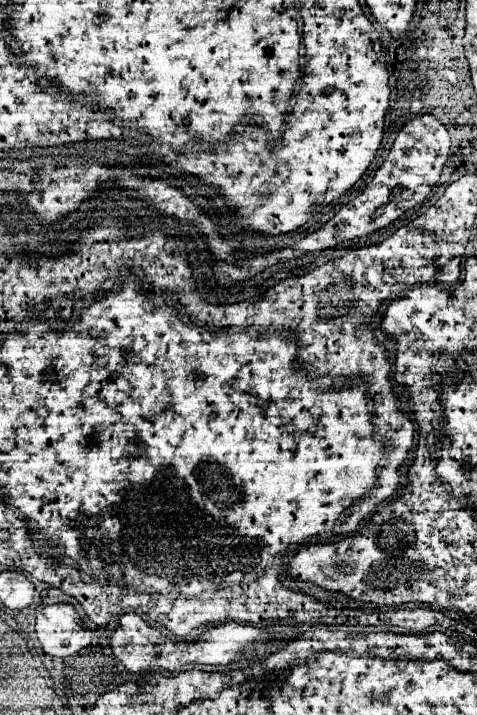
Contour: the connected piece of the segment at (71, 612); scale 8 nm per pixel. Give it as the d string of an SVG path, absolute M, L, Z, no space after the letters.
M71 603L45 605L37 613L35 633L45 653L55 657L75 655L93 641L93 631L83 627L81 617Z

